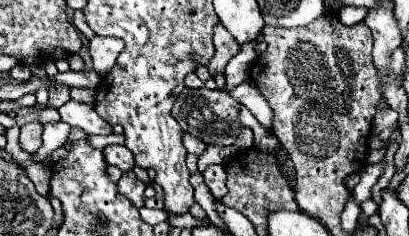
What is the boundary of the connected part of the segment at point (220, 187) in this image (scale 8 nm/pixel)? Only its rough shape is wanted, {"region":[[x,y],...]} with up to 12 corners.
{"region":[[220,164],[202,172],[212,196],[226,194],[226,172]]}

